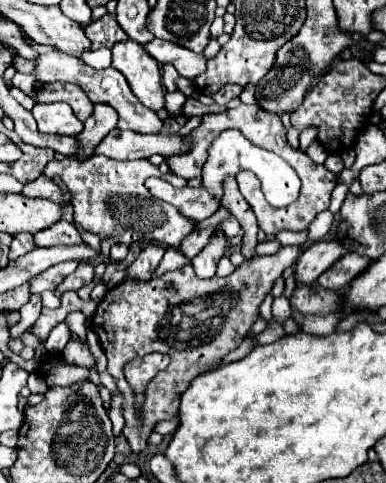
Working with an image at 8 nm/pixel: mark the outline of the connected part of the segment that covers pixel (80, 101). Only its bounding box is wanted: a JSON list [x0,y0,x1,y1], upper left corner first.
[35,82,93,122]

